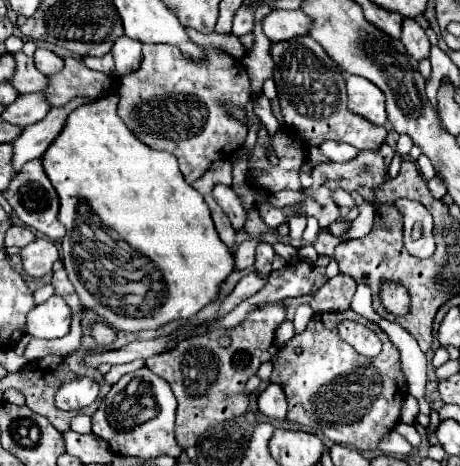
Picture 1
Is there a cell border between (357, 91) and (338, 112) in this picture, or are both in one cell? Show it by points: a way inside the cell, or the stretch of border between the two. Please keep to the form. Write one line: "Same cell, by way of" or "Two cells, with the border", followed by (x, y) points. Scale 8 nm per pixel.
Two cells, with the border (345, 75), (349, 110), (351, 112), (354, 112), (354, 115), (362, 116), (362, 119), (367, 119), (370, 123), (376, 124), (378, 127), (384, 126)

